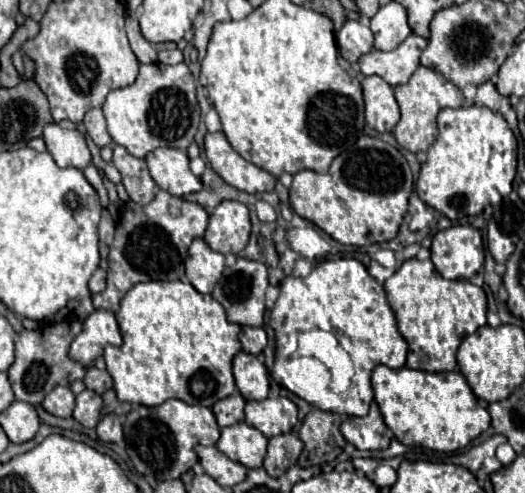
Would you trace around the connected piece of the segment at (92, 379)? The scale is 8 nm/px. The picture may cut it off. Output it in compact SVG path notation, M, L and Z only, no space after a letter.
M93 365L87 369L87 375L85 375L83 383L87 385L87 389L91 389L91 391L95 391L95 393L99 393L99 395L113 387L111 375L109 375L107 371L99 371L99 369L93 367Z

